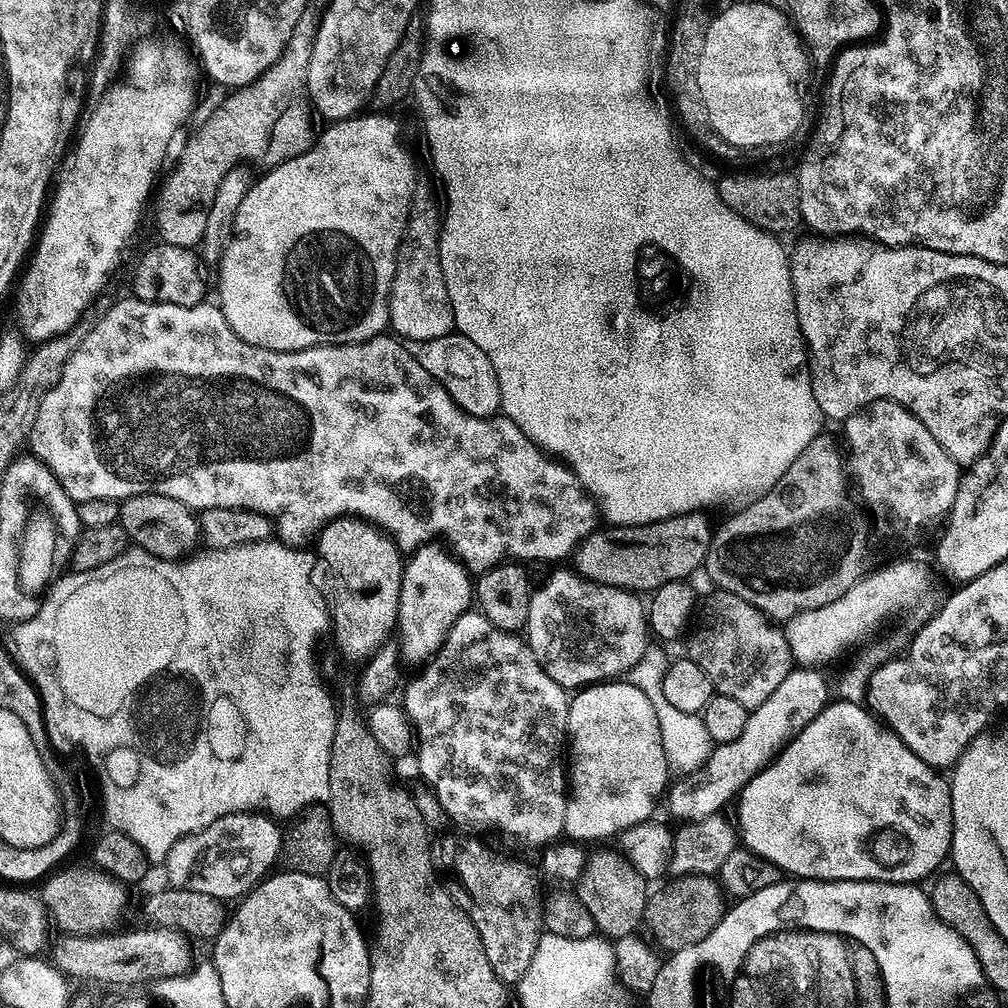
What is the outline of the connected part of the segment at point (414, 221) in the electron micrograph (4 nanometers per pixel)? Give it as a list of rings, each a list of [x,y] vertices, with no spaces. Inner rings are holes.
[[[417,211],[409,219],[408,231],[400,244],[400,253],[396,255],[396,273],[392,279],[392,289],[388,299],[388,322],[391,331],[401,341],[423,342],[449,336],[456,327],[450,298],[446,294],[446,282],[440,265],[440,221],[441,217],[432,212]]]

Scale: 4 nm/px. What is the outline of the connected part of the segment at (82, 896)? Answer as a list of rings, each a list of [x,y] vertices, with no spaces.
[[[88,868],[59,869],[39,885],[38,897],[51,923],[67,935],[103,933],[107,929],[106,921],[114,919],[121,912],[126,898],[125,887],[119,881],[99,869]]]

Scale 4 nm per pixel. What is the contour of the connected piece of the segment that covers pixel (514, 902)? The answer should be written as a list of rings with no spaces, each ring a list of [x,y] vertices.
[[[464,840],[446,849],[444,864],[452,868],[461,886],[468,891],[472,903],[470,915],[494,974],[506,986],[519,985],[542,935],[542,902],[538,900],[535,870],[520,860],[496,857],[476,840]]]

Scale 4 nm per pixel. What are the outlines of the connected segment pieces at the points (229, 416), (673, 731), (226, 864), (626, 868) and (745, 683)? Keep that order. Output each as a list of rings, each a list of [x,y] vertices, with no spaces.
[[[135,298],[127,299],[128,300],[118,301],[92,329],[89,327],[87,331],[85,331],[83,342],[78,346],[78,350],[74,350],[74,354],[65,362],[58,382],[40,399],[38,414],[34,418],[34,426],[32,427],[32,435],[30,437],[31,455],[35,456],[37,460],[40,460],[41,463],[49,468],[54,478],[62,486],[65,495],[70,497],[73,502],[79,502],[81,500],[115,500],[117,502],[123,502],[127,500],[129,496],[153,492],[154,494],[166,494],[166,498],[178,498],[178,502],[182,502],[193,510],[203,510],[205,508],[245,508],[246,510],[261,512],[264,516],[271,518],[275,524],[275,535],[279,537],[283,543],[293,546],[307,545],[304,543],[306,543],[311,536],[313,539],[329,520],[337,520],[338,517],[347,515],[358,516],[366,520],[371,520],[377,527],[383,528],[384,531],[395,540],[396,547],[401,550],[415,550],[419,548],[421,544],[426,544],[440,538],[436,536],[440,536],[444,532],[445,538],[449,540],[447,543],[450,545],[451,551],[463,561],[469,573],[472,574],[479,574],[486,571],[487,568],[493,568],[494,565],[501,563],[505,558],[511,558],[516,562],[529,562],[528,560],[563,561],[560,560],[563,556],[571,557],[576,549],[579,548],[580,544],[583,543],[592,532],[597,531],[597,501],[594,499],[592,493],[580,483],[580,479],[578,479],[571,468],[565,466],[563,463],[557,462],[551,455],[546,454],[544,449],[539,448],[530,437],[522,434],[522,430],[518,430],[516,423],[509,420],[507,416],[497,414],[486,418],[478,418],[474,414],[466,414],[462,411],[462,409],[452,401],[447,390],[420,365],[419,359],[414,355],[413,349],[411,352],[411,350],[408,349],[411,347],[405,346],[395,335],[381,334],[369,340],[358,342],[357,344],[319,344],[313,348],[303,348],[297,352],[279,352],[278,350],[266,350],[262,346],[254,346],[250,342],[238,338],[238,334],[234,334],[234,330],[230,326],[230,322],[226,322],[224,311],[215,303],[208,304],[209,302],[201,302],[194,306],[174,306],[170,302],[147,304],[145,300]]]
[[[652,650],[627,672],[626,680],[642,690],[646,698],[650,698],[650,706],[654,706],[654,714],[658,714],[658,730],[662,734],[662,750],[668,759],[669,769],[676,774],[687,774],[704,765],[714,745],[710,734],[706,734],[706,726],[703,722],[698,722],[697,714],[686,714],[666,702],[666,694],[662,694],[665,667],[666,660]]]
[[[253,810],[216,819],[202,831],[184,836],[164,861],[167,883],[173,888],[203,892],[223,902],[246,896],[266,876],[281,855],[283,831],[271,815]]]
[[[596,856],[593,860],[591,857],[574,888],[575,895],[596,923],[596,932],[604,938],[633,935],[636,927],[641,927],[650,895],[650,884],[643,874],[628,860],[616,856]]]
[[[715,589],[713,593],[703,602],[697,616],[694,620],[694,628],[697,632],[692,637],[689,635],[687,659],[702,666],[706,678],[710,678],[713,689],[719,695],[726,698],[734,698],[734,702],[742,702],[746,709],[757,708],[778,690],[782,678],[786,678],[788,673],[794,668],[794,648],[788,640],[779,632],[777,625],[769,620],[763,612],[746,602],[744,598],[739,598],[736,594],[730,594],[729,591]]]

